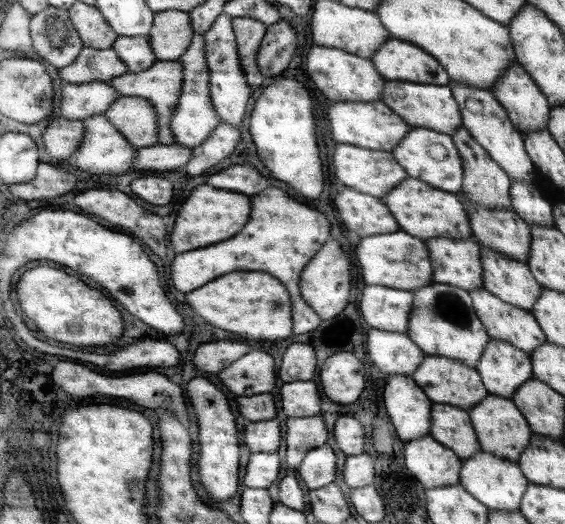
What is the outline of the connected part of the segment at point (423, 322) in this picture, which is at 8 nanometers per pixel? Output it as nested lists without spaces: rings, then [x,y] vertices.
[[[432,282],[417,288],[411,294],[414,302],[405,334],[425,355],[441,355],[447,359],[458,360],[467,367],[477,367],[490,337],[474,312],[469,293],[462,288]]]

